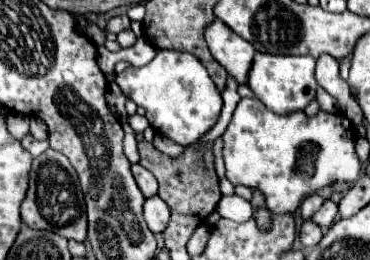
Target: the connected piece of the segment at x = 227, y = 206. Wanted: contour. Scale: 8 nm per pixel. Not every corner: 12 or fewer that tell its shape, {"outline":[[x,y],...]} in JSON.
{"outline":[[225,195],[217,213],[231,221],[247,221],[251,203],[239,195]]}

